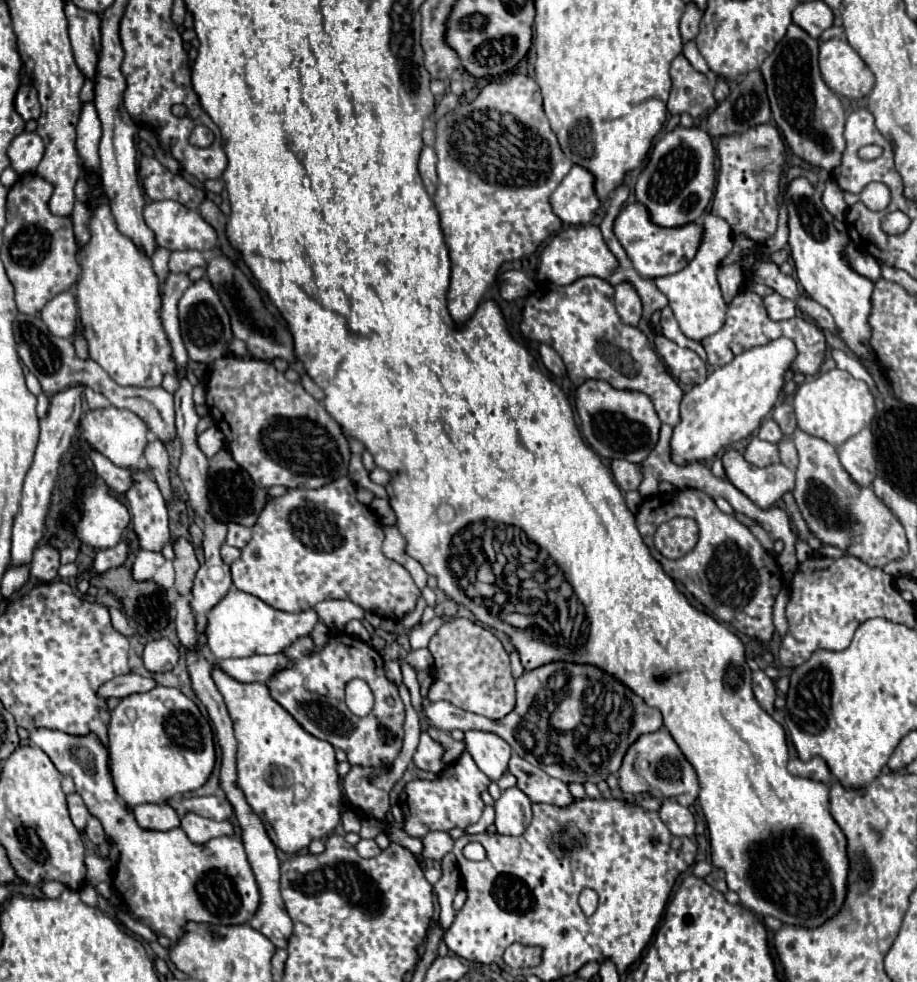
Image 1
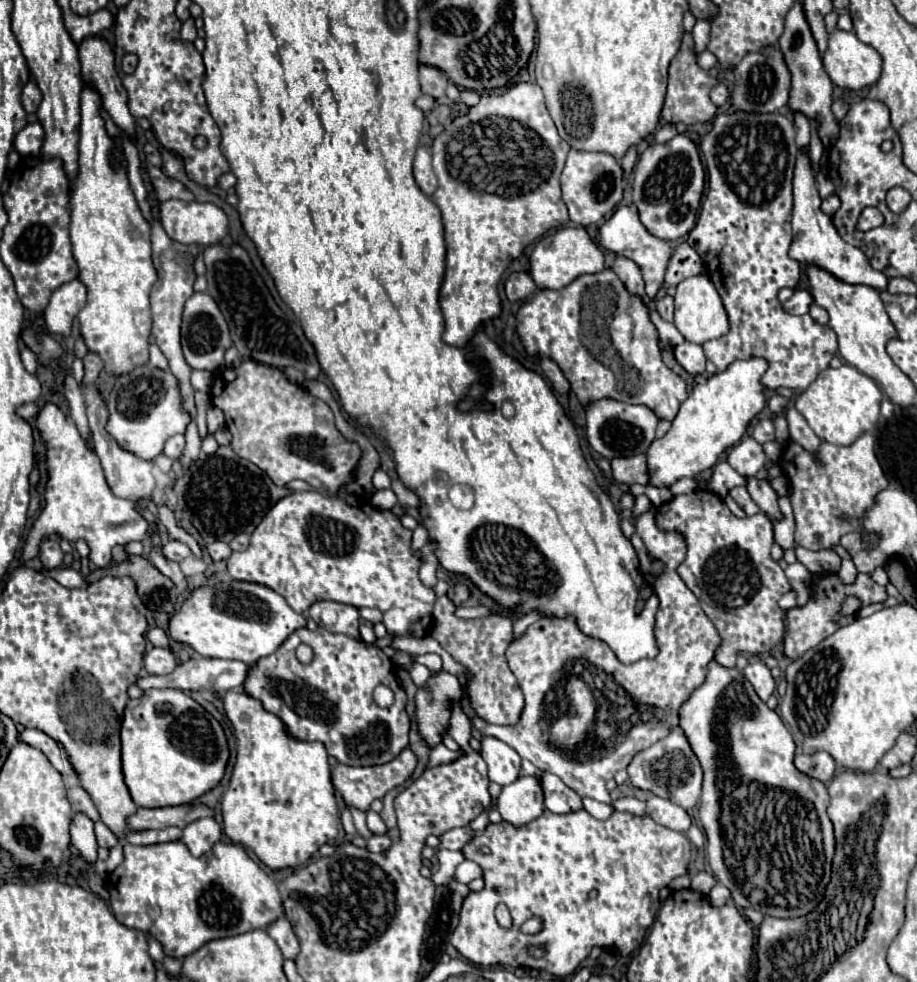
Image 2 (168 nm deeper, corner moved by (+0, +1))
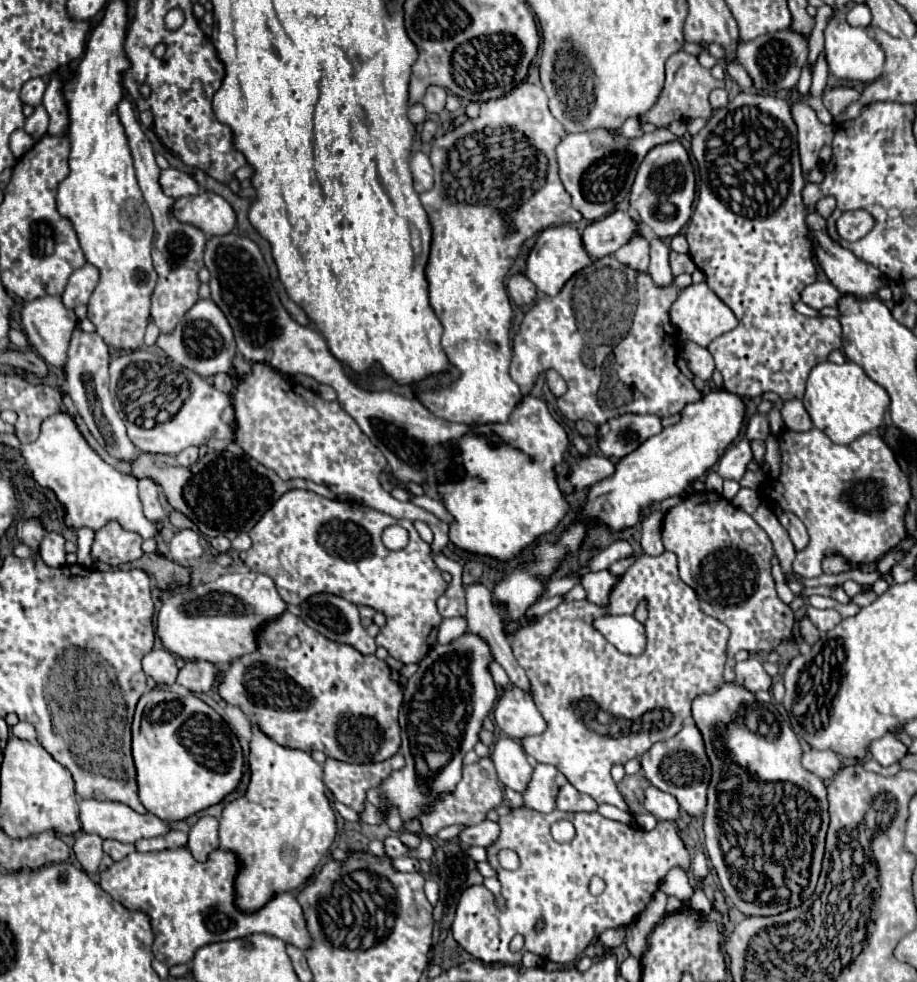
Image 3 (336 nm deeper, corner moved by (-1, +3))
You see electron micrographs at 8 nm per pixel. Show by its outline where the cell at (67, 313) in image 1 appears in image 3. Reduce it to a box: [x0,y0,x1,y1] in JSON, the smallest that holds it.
[61,263,99,309]

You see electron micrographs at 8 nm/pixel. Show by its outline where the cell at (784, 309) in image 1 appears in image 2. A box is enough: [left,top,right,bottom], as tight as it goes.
[784,289,814,315]

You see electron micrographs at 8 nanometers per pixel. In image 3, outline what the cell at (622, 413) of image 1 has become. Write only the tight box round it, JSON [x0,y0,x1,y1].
[597,413,661,459]

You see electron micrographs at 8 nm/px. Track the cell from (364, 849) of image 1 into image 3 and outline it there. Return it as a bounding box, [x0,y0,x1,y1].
[383,835,407,859]

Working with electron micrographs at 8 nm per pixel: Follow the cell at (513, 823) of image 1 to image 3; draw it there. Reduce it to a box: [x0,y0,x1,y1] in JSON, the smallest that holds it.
[523,763,567,813]

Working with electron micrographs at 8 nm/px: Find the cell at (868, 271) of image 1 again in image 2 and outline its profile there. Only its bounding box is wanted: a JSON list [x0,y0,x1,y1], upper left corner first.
[790,149,888,291]

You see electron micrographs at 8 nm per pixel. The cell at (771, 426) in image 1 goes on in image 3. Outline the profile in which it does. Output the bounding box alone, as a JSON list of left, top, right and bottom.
[745,413,771,441]

